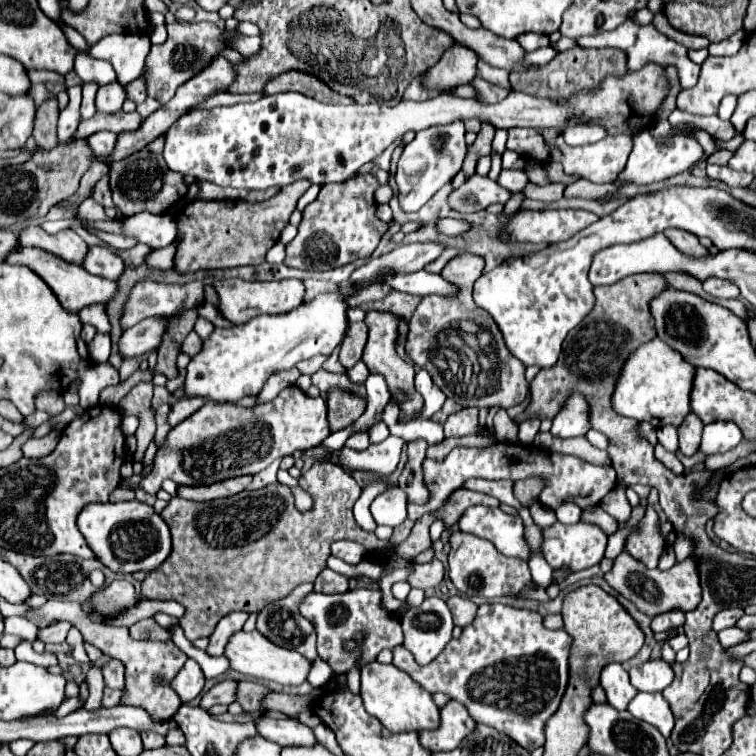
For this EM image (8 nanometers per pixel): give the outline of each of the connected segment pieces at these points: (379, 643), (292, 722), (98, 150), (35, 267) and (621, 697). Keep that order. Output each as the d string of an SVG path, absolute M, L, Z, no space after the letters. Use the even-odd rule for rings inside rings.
M350 589L342 595L324 595L312 591L302 601L300 613L308 617L308 621L312 621L318 633L318 657L326 661L336 675L348 673L354 667L362 669L364 665L368 665L368 661L376 661L382 649L394 649L404 641L400 619L396 617L396 613L382 607L380 589ZM358 633L364 635L362 641L354 639ZM344 641L354 641L356 649L352 649L352 653L346 653Z
M258 719L258 733L282 747L316 745L318 743L314 737L314 731L306 725L302 725L298 719L288 719L288 721Z
M98 131L88 137L88 145L98 157L112 157L112 149L116 147L116 133L110 131Z
M18 247L14 253L8 255L6 263L10 263L10 265L26 265L26 267L30 267L32 271L36 271L36 273L48 283L48 287L56 293L60 305L62 305L66 311L70 311L70 313L78 313L80 309L88 307L88 305L96 305L96 303L106 305L106 303L108 303L110 299L114 299L114 295L118 293L116 281L108 281L108 279L104 279L104 277L92 275L92 273L88 273L86 269L82 269L82 267L78 267L78 265L74 265L74 263L66 263L64 259L54 257L52 253L46 253L46 251L42 251L42 249Z
M612 663L604 667L600 685L608 695L608 703L618 711L624 711L628 707L628 701L632 701L632 697L636 697L638 693L630 683L628 671L620 663Z

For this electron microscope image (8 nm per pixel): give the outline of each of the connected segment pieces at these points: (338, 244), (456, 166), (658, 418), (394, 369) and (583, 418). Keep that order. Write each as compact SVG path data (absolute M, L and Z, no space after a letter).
M372 173L356 175L340 185L322 185L318 197L304 209L298 235L286 245L284 265L294 269L328 271L372 255L388 231L388 223L376 217L374 191L380 187Z
M454 121L450 125L434 125L416 133L414 141L404 147L404 153L398 161L396 183L400 189L400 205L406 213L418 211L442 185L446 185L460 169L466 157L466 141L464 141L464 123Z
M656 337L640 345L628 357L622 375L616 383L616 391L612 395L612 407L618 415L626 415L636 421L654 421L654 427L680 427L684 417L690 413L690 391L694 375L696 369L690 363L686 363L684 357L676 353L676 349L672 349Z
M368 311L366 319L364 319L364 323L368 325L368 343L366 343L362 359L368 365L370 373L382 373L386 377L390 393L394 393L396 389L404 389L410 393L410 399L406 403L402 403L400 409L406 415L414 415L422 407L422 397L414 389L414 367L410 363L406 363L404 359L400 359L396 353L396 337L398 337L400 321L402 321L402 315L396 315L390 311Z
M572 393L568 401L564 401L560 413L552 419L552 435L556 437L580 437L590 429L588 417L588 399L582 393Z

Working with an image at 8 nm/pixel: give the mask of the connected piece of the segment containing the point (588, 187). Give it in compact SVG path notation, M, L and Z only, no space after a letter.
M579 179L565 188L563 196L565 198L581 197L586 199L599 199L615 193L617 189L618 187L614 183L595 184L585 179Z

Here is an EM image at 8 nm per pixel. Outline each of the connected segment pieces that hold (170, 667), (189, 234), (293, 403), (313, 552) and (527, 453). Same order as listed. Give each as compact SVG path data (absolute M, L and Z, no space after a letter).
M48 601L44 607L30 613L28 619L36 623L38 627L46 627L54 619L70 621L82 633L86 643L98 647L108 657L118 659L126 667L126 695L122 697L122 703L142 707L158 721L170 719L176 713L176 709L182 705L180 697L170 687L170 683L176 677L176 673L182 669L188 657L176 645L172 645L172 641L164 641L164 643L162 641L136 641L128 635L126 627L110 627L100 621L92 621L78 603L68 603L68 601Z
M296 181L280 189L274 197L262 203L248 201L190 201L180 209L174 219L178 225L178 245L174 255L174 271L180 275L200 269L226 269L238 265L260 265L266 259L268 249L278 241L282 229L288 225L296 201L310 187L308 181Z
M298 385L282 389L276 399L254 409L234 409L232 403L206 401L194 415L168 433L166 447L156 453L152 473L132 487L134 491L142 489L156 495L164 479L172 479L178 485L212 485L230 477L256 475L272 461L298 449L312 449L326 437L326 401L306 395Z
M314 463L300 479L298 485L308 491L314 499L314 507L308 513L300 513L294 507L292 501L292 489L288 485L268 485L258 491L242 491L238 495L216 499L216 501L186 501L180 497L174 497L166 509L160 513L160 517L168 523L172 531L172 555L164 565L160 565L156 571L152 571L142 581L142 597L146 599L174 599L186 607L184 617L180 619L180 627L184 629L184 635L190 641L196 641L204 635L212 635L216 623L230 611L246 611L256 613L266 603L286 597L294 587L306 581L314 581L320 571L326 567L326 561L330 557L330 545L338 539L356 541L366 547L368 553L384 555L380 551L386 551L390 555L394 549L384 549L386 543L378 541L374 535L364 533L354 517L352 507L356 499L360 497L362 489L354 481L352 475L348 475L344 469L332 463Z
M494 443L486 449L466 449L466 447L456 447L450 451L450 455L442 461L424 461L424 481L430 489L430 503L420 507L420 505L408 505L408 519L418 521L424 513L438 513L440 505L450 497L454 489L460 489L464 481L470 477L482 477L482 479L526 479L526 477L542 477L546 479L546 487L539 495L542 505L550 509L558 509L564 503L576 503L582 509L598 505L606 493L610 493L616 487L616 471L612 467L596 467L580 457L574 455L562 455L562 453L552 453L552 451L540 451L534 447L526 445L516 445L516 443Z

